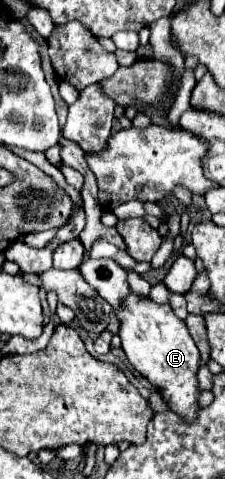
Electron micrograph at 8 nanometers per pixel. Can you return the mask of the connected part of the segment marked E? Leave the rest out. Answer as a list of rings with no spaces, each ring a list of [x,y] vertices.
[[[133,292],[125,300],[125,306],[117,318],[121,320],[119,338],[123,342],[129,364],[159,390],[171,412],[181,414],[185,422],[195,422],[201,392],[197,384],[197,370],[201,366],[201,360],[185,322],[173,314],[169,304],[155,304],[149,298],[139,298]]]

